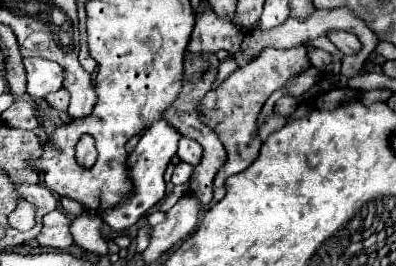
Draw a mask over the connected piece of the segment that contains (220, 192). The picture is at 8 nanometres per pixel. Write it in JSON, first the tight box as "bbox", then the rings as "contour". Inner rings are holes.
{"bbox":[196,45,312,201],"contour":[[[304,45],[284,49],[284,51],[274,49],[274,47],[266,47],[264,51],[260,51],[258,57],[254,57],[252,61],[248,61],[246,65],[242,65],[234,73],[230,73],[228,79],[222,81],[216,91],[210,91],[202,99],[202,103],[196,107],[198,115],[200,115],[200,121],[204,125],[212,127],[218,133],[222,145],[226,147],[226,163],[220,167],[220,171],[214,177],[214,201],[220,201],[226,195],[224,181],[230,175],[236,175],[236,173],[244,171],[258,157],[262,139],[258,137],[256,119],[258,119],[266,99],[274,91],[282,89],[286,85],[286,81],[304,73],[308,67],[312,67],[312,63],[306,55]]]}

